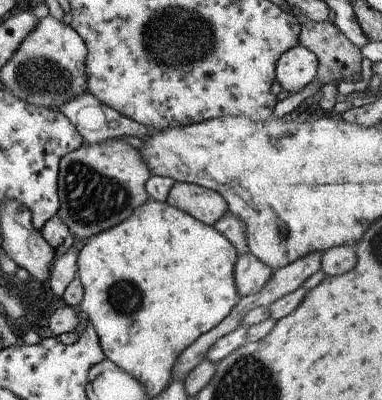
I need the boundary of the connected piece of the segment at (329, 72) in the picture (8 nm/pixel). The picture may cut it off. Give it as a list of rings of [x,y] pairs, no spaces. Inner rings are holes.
[[[306,20],[300,24],[300,27],[298,44],[315,55],[315,59],[317,59],[317,73],[314,79],[319,85],[325,85],[325,83],[329,81],[335,81],[335,83],[339,85],[339,82],[344,80],[361,80],[360,67],[363,58],[362,53],[360,49],[357,49],[355,45],[337,29],[334,22],[329,22],[329,20],[320,22]],[[353,75],[355,75],[355,78],[351,79]]]

